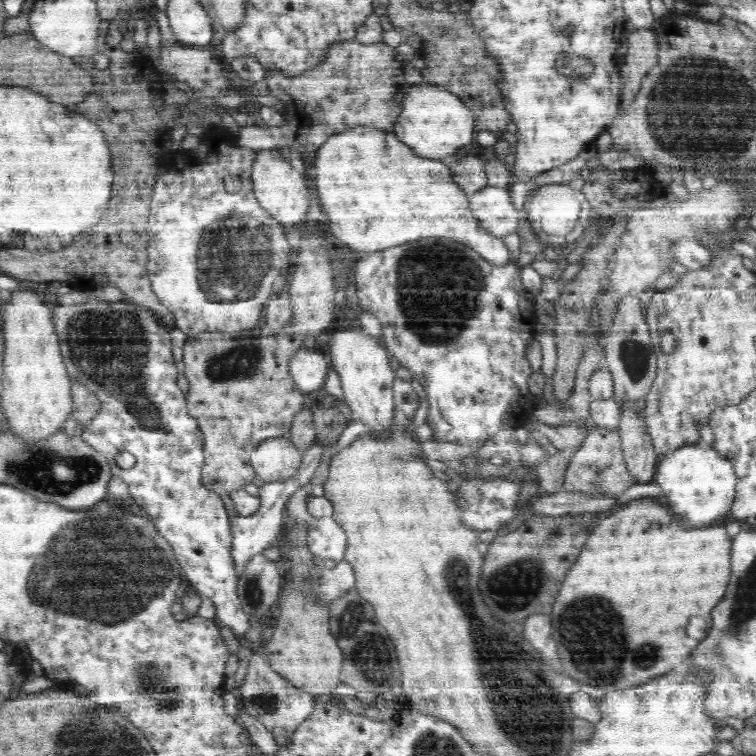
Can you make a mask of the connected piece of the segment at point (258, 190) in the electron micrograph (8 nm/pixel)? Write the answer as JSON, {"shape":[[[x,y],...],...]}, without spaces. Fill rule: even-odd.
{"shape":[[[277,149],[256,151],[256,158],[252,164],[251,181],[257,201],[272,218],[280,222],[285,232],[294,230],[306,219],[310,193],[308,193],[304,175],[296,171]]]}

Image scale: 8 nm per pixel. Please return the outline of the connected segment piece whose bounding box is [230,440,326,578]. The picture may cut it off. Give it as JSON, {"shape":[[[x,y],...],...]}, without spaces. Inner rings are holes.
{"shape":[[[316,440],[315,444],[312,444],[312,447],[303,453],[301,467],[298,469],[296,476],[283,481],[276,481],[275,483],[265,482],[264,486],[261,486],[259,490],[260,508],[252,516],[238,515],[230,518],[230,531],[233,534],[231,555],[239,578],[250,558],[254,558],[256,554],[262,553],[265,548],[268,548],[274,542],[276,537],[284,535],[287,500],[296,492],[296,489],[299,489],[304,484],[308,484],[312,480],[320,459],[326,452],[324,448],[326,448],[326,445],[322,445],[320,440]]]}

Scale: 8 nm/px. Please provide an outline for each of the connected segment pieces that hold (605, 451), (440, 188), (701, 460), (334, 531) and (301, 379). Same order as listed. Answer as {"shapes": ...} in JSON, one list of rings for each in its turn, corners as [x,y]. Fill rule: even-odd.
{"shapes":[[[[593,427],[584,443],[571,456],[566,469],[563,489],[568,492],[582,491],[586,494],[602,494],[617,496],[635,484],[624,462],[621,450],[619,431]]],[[[355,126],[353,129],[333,134],[331,137],[328,137],[328,140],[324,142],[323,145],[320,145],[320,148],[315,154],[313,166],[317,194],[328,218],[327,222],[330,224],[330,230],[327,230],[327,233],[333,242],[343,245],[345,248],[360,252],[362,252],[362,250],[364,250],[364,252],[376,252],[376,250],[384,250],[384,248],[398,246],[398,244],[404,244],[404,242],[412,242],[412,240],[416,240],[416,238],[438,236],[438,238],[444,238],[444,240],[448,238],[448,240],[456,240],[465,244],[474,249],[482,258],[485,258],[488,262],[495,264],[496,266],[504,266],[504,264],[513,261],[514,263],[517,263],[516,255],[510,252],[510,249],[508,249],[506,243],[504,243],[504,239],[490,234],[481,226],[478,219],[474,218],[471,208],[469,207],[469,198],[453,181],[449,166],[444,165],[440,159],[428,160],[428,158],[420,158],[420,155],[416,154],[408,145],[404,144],[395,133],[387,133],[386,131],[367,126]]],[[[684,445],[662,457],[654,481],[664,493],[669,512],[690,529],[702,529],[728,518],[736,494],[736,475],[733,464],[722,458],[712,447]]],[[[332,516],[312,518],[308,521],[306,544],[316,558],[323,562],[335,560],[341,565],[346,552],[347,536]]],[[[310,347],[302,348],[291,358],[290,375],[301,393],[319,390],[330,372],[328,356]]]]}

